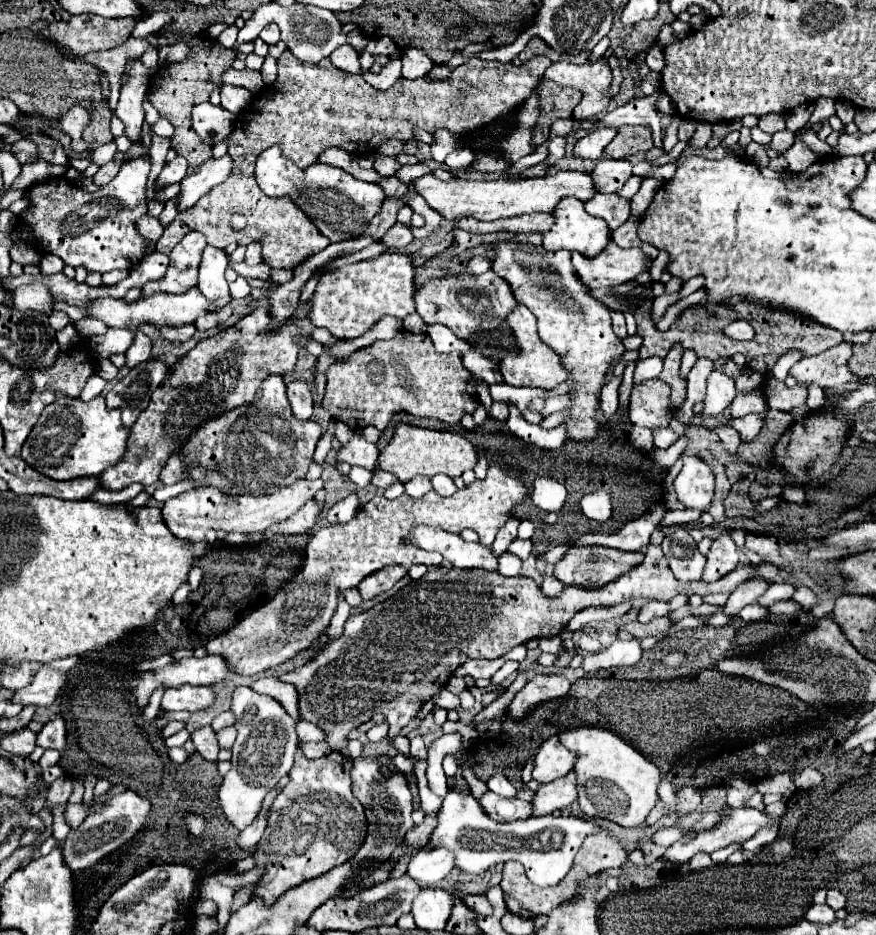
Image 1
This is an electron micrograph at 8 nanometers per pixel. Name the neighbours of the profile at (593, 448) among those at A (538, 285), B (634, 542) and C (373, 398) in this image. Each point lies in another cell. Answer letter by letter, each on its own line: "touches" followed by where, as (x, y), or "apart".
A: touches (588, 439)
B: touches (622, 527)
C: touches (444, 421)

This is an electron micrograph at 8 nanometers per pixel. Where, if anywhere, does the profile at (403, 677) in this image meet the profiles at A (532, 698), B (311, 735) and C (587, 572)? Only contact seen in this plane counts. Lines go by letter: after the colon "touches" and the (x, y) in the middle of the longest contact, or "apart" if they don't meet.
A: apart
B: touches (318, 726)
C: touches (608, 581)

